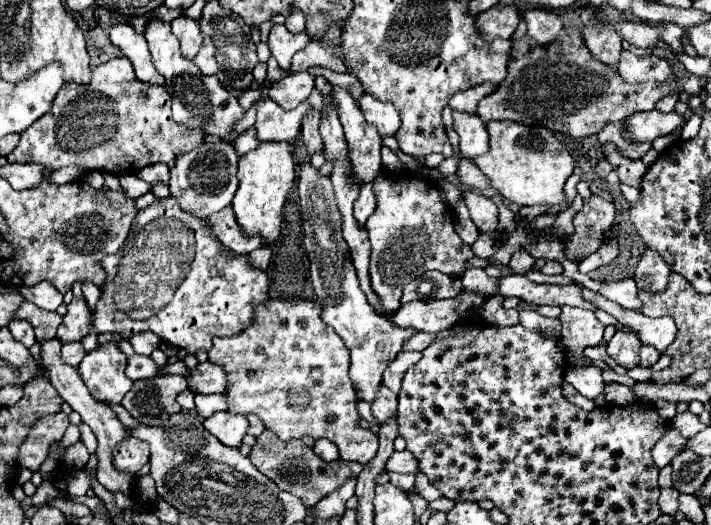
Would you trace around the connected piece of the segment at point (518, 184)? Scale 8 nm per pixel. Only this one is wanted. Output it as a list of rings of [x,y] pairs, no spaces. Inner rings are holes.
[[[514,121],[488,123],[490,149],[474,157],[474,165],[490,179],[490,185],[516,205],[564,205],[564,183],[574,171],[574,159],[546,127],[528,127]]]

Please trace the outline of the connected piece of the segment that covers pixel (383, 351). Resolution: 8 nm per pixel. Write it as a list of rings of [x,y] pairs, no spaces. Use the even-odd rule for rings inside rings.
[[[302,163],[298,171],[298,205],[302,213],[302,233],[304,233],[304,249],[310,259],[310,277],[316,295],[324,303],[324,319],[334,327],[334,331],[344,339],[346,347],[352,353],[350,379],[360,393],[360,397],[372,403],[380,383],[384,369],[394,361],[396,353],[400,353],[402,345],[416,335],[416,329],[396,329],[382,315],[376,315],[368,305],[366,295],[362,293],[356,277],[356,269],[352,265],[348,245],[342,237],[342,221],[340,209],[336,209],[336,199],[332,193],[330,175],[322,175],[310,163]]]

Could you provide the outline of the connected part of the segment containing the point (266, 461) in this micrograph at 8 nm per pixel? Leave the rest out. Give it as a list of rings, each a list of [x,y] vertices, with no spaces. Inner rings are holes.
[[[268,429],[262,435],[256,437],[256,445],[252,447],[248,459],[256,465],[256,469],[260,469],[260,473],[264,473],[280,489],[284,489],[284,491],[300,497],[304,501],[304,505],[308,505],[308,507],[312,507],[316,501],[320,501],[322,497],[326,497],[328,493],[332,493],[334,489],[338,489],[348,477],[358,475],[362,471],[362,467],[364,467],[360,463],[348,463],[348,461],[324,463],[300,439],[292,439],[292,441],[284,443],[284,441],[280,441]]]

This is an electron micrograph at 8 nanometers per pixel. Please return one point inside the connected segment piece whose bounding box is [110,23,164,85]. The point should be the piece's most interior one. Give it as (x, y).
(133, 45)

